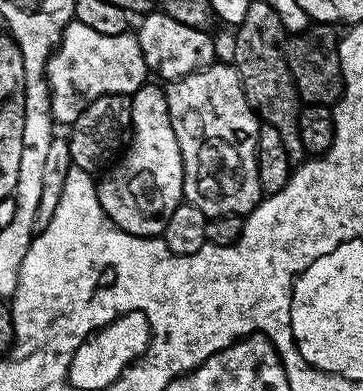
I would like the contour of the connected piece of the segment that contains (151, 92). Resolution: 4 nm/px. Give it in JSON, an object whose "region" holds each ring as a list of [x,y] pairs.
{"region":[[[146,84],[131,97],[133,124],[131,141],[124,151],[125,162],[118,161],[108,171],[109,175],[97,182],[97,195],[103,212],[107,212],[116,226],[135,236],[152,238],[164,235],[171,212],[183,201],[183,156],[179,152],[179,140],[175,140],[175,128],[171,128],[164,89],[160,85]]]}

